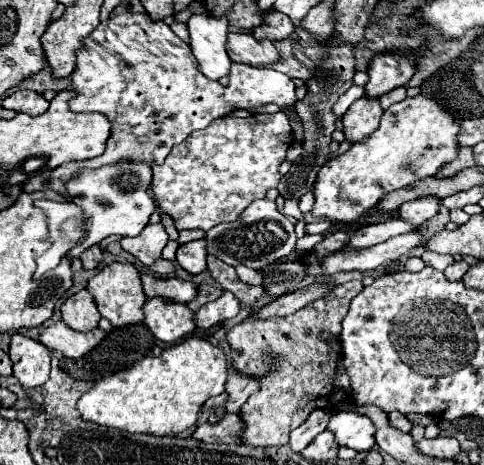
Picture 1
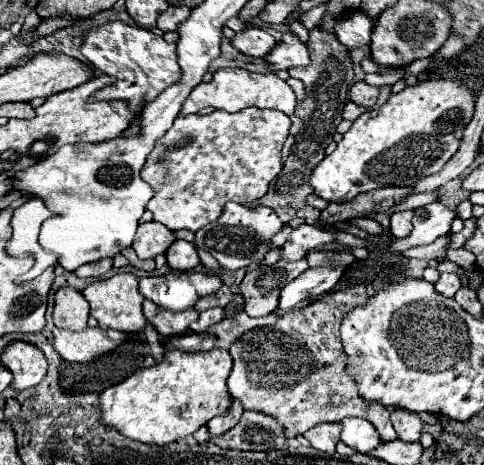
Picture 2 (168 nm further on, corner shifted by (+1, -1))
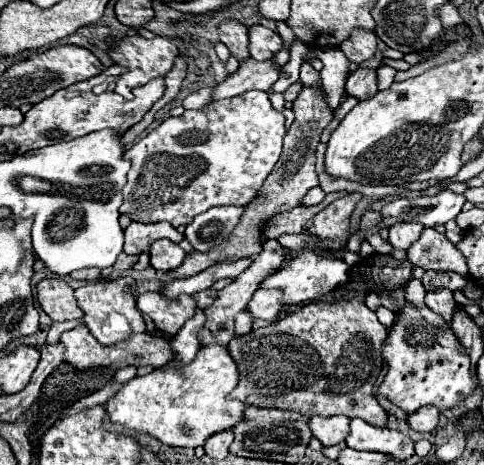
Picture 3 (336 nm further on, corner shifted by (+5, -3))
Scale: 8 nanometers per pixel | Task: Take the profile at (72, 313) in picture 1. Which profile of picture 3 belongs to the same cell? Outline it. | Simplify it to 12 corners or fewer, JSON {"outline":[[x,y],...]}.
{"outline":[[61,278],[39,282],[37,298],[53,322],[83,316]]}

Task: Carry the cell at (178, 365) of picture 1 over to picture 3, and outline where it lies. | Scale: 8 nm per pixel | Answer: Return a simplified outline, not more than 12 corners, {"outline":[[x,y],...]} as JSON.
{"outline":[[227,348],[131,378],[113,424],[197,448],[243,420]]}

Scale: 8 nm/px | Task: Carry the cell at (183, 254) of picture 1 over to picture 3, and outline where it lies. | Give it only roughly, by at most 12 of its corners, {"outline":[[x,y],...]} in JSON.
{"outline":[[171,240],[151,246],[151,266],[171,272],[187,254]]}

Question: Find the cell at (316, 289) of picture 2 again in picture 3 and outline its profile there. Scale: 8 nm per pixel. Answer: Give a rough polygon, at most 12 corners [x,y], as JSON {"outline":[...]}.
{"outline":[[257,290],[247,304],[253,318],[275,322],[283,290]]}

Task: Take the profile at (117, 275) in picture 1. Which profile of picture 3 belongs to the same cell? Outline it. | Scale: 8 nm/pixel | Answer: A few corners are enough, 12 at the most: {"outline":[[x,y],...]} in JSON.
{"outline":[[133,278],[75,290],[83,320],[101,344],[145,332]]}

